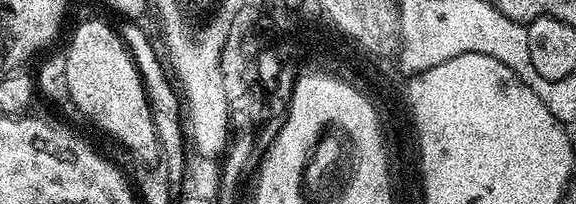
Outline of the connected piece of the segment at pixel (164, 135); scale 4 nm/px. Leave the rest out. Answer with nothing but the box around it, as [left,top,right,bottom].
[120,22,187,186]

